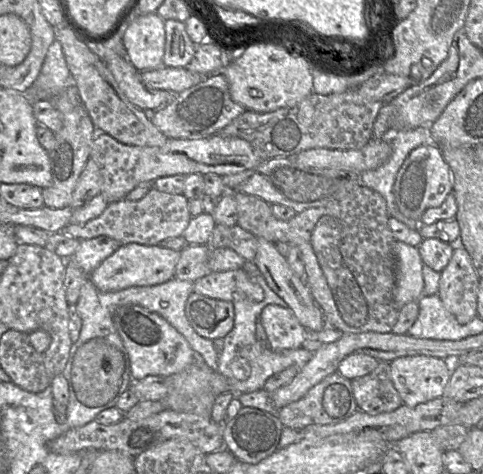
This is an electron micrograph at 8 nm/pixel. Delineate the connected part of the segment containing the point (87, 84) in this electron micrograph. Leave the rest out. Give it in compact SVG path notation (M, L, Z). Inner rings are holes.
M64 23L61 27L54 28L55 38L62 46L74 84L97 132L106 133L117 141L132 146L164 145L168 138L152 123L150 113L128 101L106 63Z

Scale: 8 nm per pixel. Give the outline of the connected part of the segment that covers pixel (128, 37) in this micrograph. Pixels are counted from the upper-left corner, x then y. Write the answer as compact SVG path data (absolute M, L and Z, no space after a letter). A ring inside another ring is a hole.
M156 12L136 14L126 24L123 44L126 57L139 71L160 67L165 49L165 27Z

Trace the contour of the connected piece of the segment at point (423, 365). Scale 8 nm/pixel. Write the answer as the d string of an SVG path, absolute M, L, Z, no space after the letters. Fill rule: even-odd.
M405 356L389 362L391 380L403 405L414 407L444 396L453 364L430 356Z

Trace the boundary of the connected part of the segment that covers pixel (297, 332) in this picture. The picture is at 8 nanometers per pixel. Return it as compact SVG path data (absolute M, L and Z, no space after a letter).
M269 304L261 311L260 320L267 335L268 346L274 351L298 349L309 334L311 334L301 325L292 310L288 307L283 308L276 304Z

